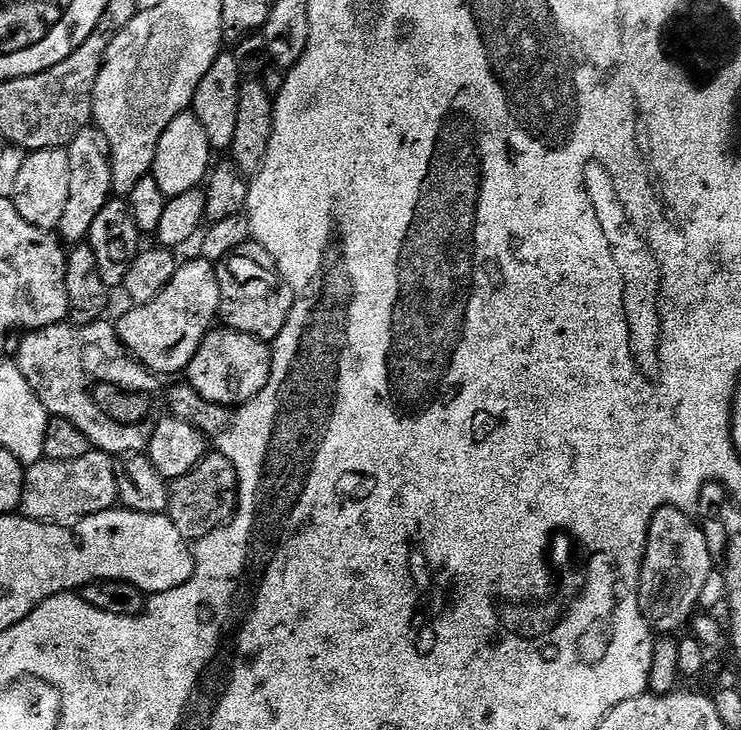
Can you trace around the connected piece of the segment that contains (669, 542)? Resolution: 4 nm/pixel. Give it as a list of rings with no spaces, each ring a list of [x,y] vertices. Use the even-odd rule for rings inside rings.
[[[663,508],[654,514],[648,527],[648,541],[644,547],[644,561],[640,567],[640,609],[648,620],[648,627],[660,634],[676,634],[679,628],[693,619],[700,608],[702,589],[706,587],[706,578],[714,571],[712,564],[713,545],[704,536],[703,527],[692,521],[689,513],[680,508]]]

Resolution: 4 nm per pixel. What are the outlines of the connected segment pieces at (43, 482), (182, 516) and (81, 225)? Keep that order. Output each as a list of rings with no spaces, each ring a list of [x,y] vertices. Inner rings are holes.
[[[93,450],[74,462],[39,460],[24,473],[24,489],[19,515],[26,520],[75,522],[86,516],[117,507],[118,478],[114,478],[115,459],[109,453]]]
[[[218,450],[205,451],[202,462],[194,466],[194,470],[182,474],[182,478],[171,481],[168,493],[167,515],[178,526],[178,534],[189,542],[206,538],[214,530],[223,528],[236,515],[236,493],[239,489],[238,474],[234,470],[234,462],[226,458]]]
[[[95,127],[83,128],[66,149],[70,158],[70,198],[66,198],[66,210],[60,219],[58,236],[65,245],[75,246],[87,241],[90,226],[98,219],[102,206],[113,199],[112,158],[108,154],[108,145]]]

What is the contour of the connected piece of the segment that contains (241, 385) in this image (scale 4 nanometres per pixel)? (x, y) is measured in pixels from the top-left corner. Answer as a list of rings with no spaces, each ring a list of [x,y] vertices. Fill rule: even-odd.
[[[227,326],[221,329],[221,332],[209,331],[208,335],[204,337],[198,354],[194,354],[190,366],[186,369],[186,380],[187,383],[194,386],[194,390],[198,390],[198,394],[202,394],[202,398],[206,398],[206,402],[239,406],[246,403],[247,400],[253,400],[266,386],[272,373],[272,350],[265,341],[256,336],[245,332],[235,332]]]

